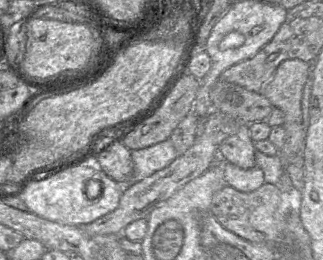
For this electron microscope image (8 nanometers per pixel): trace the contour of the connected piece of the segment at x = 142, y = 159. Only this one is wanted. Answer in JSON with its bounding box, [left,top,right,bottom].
[124,138,177,187]

